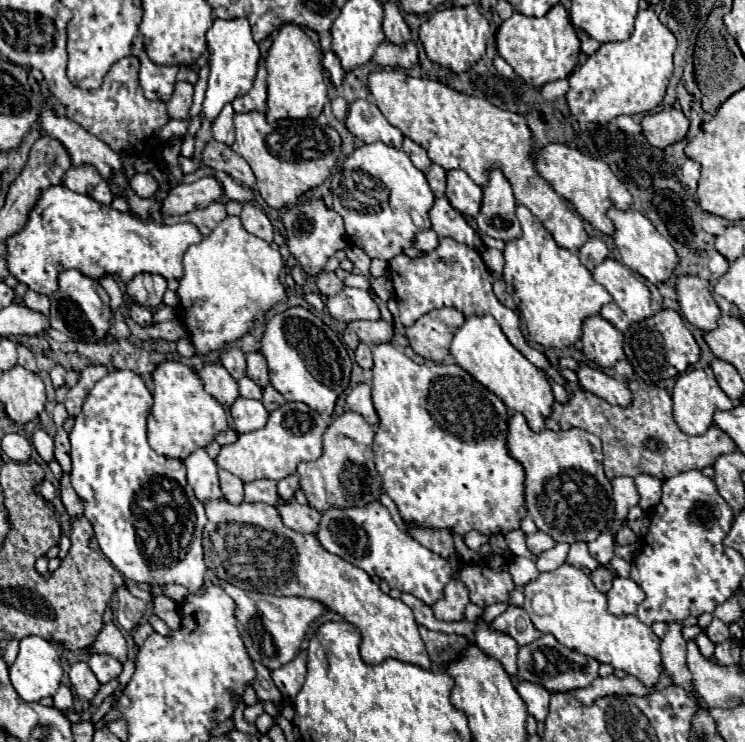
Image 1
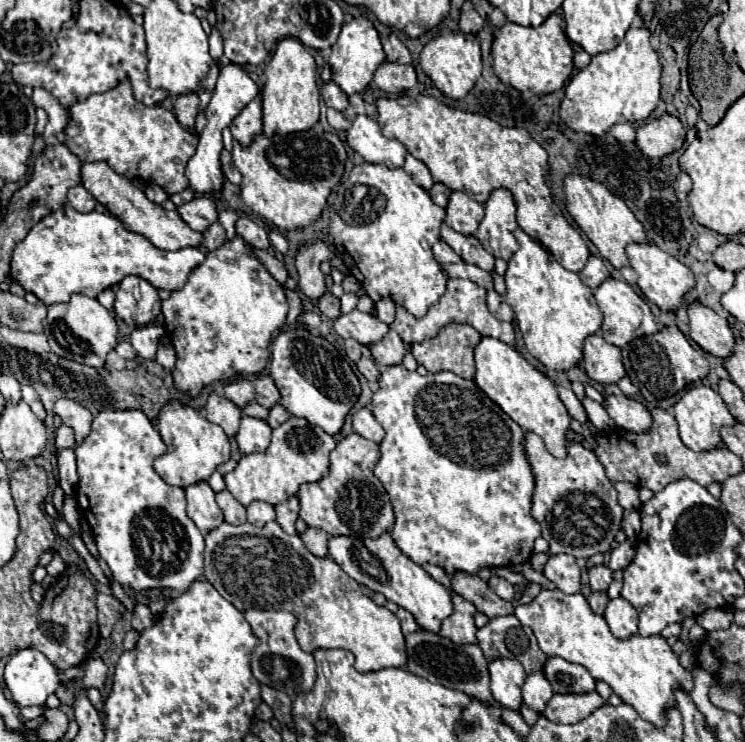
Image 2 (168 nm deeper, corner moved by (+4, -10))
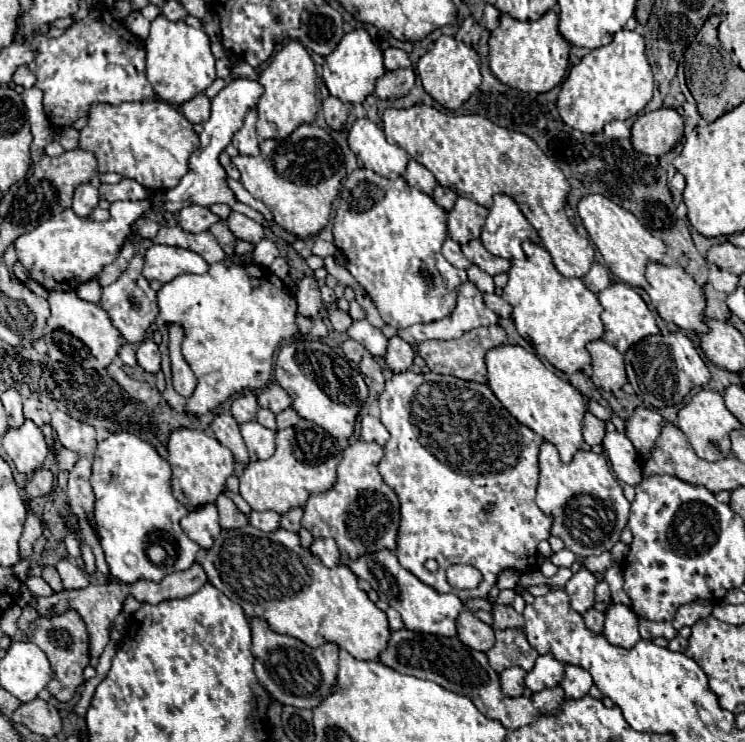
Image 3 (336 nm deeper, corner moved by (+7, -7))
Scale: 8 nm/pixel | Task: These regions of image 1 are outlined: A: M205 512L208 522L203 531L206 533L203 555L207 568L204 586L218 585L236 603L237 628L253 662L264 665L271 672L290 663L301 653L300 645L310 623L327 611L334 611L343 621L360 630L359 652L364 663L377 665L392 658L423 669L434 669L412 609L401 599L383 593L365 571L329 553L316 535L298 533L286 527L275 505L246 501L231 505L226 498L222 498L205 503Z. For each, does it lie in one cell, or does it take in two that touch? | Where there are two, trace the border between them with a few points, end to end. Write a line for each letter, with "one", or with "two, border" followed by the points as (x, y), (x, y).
A: two, border (207, 570), (211, 570), (221, 580), (245, 590), (261, 594), (311, 598), (327, 610)

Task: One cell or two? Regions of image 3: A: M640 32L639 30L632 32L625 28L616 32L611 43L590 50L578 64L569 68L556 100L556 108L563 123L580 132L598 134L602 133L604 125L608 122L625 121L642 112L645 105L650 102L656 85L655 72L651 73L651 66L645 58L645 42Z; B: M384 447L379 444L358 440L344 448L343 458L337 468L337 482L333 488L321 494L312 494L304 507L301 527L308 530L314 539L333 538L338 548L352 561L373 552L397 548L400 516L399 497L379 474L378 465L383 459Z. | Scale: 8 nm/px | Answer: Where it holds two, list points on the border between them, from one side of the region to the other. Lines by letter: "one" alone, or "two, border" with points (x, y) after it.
A: one
B: one

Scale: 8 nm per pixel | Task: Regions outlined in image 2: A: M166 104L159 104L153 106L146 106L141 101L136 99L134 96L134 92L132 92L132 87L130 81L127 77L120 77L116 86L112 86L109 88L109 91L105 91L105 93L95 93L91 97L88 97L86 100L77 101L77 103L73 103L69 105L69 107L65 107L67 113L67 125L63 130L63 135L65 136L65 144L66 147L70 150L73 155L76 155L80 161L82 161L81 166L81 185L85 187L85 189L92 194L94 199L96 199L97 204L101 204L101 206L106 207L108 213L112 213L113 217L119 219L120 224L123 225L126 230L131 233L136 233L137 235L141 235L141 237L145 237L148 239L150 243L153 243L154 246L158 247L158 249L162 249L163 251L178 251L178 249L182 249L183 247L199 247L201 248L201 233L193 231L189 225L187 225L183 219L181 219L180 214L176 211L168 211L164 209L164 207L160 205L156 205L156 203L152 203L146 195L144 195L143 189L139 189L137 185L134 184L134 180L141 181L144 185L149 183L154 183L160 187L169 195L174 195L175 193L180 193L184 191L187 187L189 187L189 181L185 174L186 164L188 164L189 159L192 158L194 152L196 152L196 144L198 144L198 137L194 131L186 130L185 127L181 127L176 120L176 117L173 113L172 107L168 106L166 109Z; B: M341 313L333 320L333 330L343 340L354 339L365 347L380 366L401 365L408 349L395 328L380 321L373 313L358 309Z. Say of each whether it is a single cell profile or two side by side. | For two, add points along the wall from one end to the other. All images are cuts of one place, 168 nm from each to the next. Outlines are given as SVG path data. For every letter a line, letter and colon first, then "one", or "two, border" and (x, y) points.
A: two, border (82, 161), (105, 160), (117, 172), (132, 179)
B: two, border (389, 326), (388, 330), (379, 340), (369, 343), (365, 348)

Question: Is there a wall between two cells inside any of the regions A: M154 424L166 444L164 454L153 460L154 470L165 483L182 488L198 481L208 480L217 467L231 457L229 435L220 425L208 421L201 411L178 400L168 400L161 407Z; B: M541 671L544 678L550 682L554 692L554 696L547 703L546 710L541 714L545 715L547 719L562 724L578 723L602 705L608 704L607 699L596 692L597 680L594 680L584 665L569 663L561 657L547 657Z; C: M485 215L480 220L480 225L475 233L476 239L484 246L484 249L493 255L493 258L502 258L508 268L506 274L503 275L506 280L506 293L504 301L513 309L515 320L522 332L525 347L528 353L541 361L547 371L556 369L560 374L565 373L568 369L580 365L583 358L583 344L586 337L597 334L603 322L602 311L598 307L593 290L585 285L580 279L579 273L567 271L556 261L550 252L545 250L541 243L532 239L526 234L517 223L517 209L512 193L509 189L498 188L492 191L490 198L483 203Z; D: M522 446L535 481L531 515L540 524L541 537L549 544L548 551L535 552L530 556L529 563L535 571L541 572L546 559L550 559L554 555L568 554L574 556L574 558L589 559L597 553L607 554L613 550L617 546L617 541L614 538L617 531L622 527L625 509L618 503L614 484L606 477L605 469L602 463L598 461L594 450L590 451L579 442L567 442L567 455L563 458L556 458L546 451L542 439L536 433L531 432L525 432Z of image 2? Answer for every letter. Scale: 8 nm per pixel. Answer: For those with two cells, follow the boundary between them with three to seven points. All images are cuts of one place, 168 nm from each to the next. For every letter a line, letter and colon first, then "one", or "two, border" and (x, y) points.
A: one
B: two, border (595, 690), (581, 693), (554, 694)
C: two, border (518, 228), (513, 232), (518, 248), (509, 257), (507, 262)
D: one

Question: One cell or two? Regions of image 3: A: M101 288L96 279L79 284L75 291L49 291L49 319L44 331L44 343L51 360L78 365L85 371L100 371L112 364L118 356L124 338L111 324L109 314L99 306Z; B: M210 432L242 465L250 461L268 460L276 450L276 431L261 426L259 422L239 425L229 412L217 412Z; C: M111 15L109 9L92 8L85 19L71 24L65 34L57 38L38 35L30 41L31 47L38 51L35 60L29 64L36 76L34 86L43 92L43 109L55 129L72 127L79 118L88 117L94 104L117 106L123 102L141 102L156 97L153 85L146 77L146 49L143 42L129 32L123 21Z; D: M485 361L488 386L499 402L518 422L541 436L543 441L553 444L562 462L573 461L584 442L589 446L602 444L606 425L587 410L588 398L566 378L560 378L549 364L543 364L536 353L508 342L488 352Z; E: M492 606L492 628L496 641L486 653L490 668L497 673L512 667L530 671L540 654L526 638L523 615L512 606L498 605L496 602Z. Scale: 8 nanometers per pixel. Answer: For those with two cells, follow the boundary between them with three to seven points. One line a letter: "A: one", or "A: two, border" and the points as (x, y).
A: two, border (74, 291), (82, 299), (98, 303)
B: two, border (240, 425), (240, 434), (250, 460)
C: one
D: two, border (588, 411), (583, 416), (582, 423), (584, 441)
E: two, border (495, 631), (507, 628), (523, 631)

